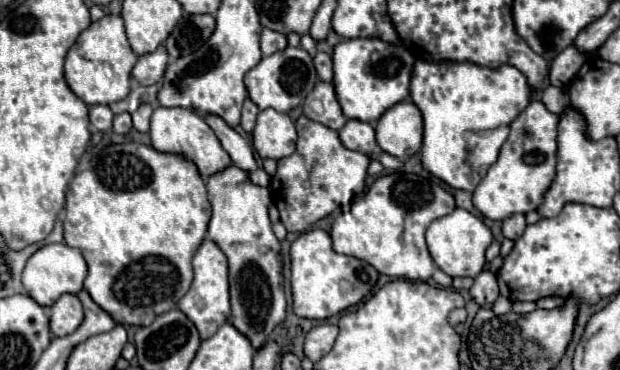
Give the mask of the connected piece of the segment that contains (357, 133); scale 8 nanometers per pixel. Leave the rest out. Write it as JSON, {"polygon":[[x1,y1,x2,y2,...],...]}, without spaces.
{"polygon":[[347,120,347,124,339,130,339,140,349,150,359,150,363,154,369,154,377,148,375,130,371,128,371,124,359,120]]}

